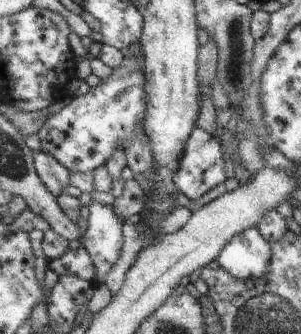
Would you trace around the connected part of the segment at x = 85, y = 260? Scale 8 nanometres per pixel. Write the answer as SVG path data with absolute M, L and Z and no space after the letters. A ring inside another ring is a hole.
M85 247L69 250L62 258L47 259L47 268L54 271L58 276L76 274L76 276L80 276L92 284L96 284L98 280L98 268L96 268L92 256Z

